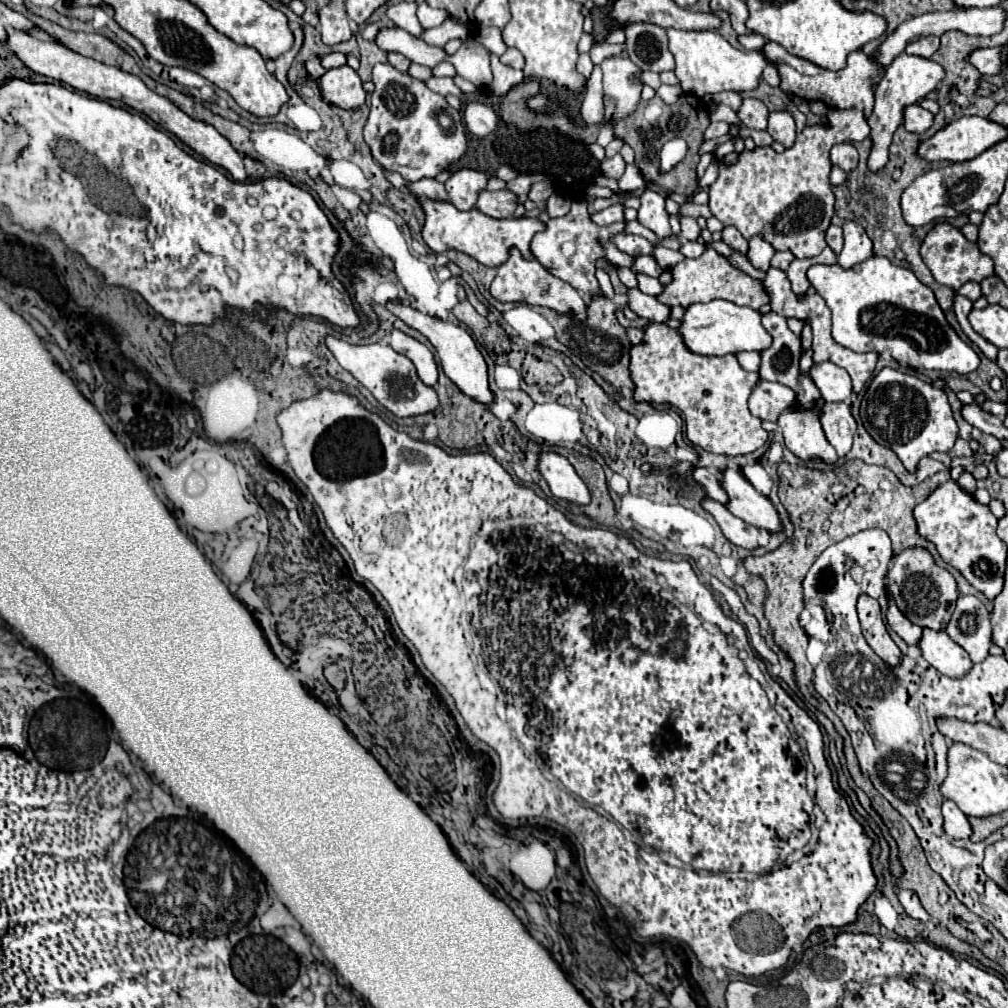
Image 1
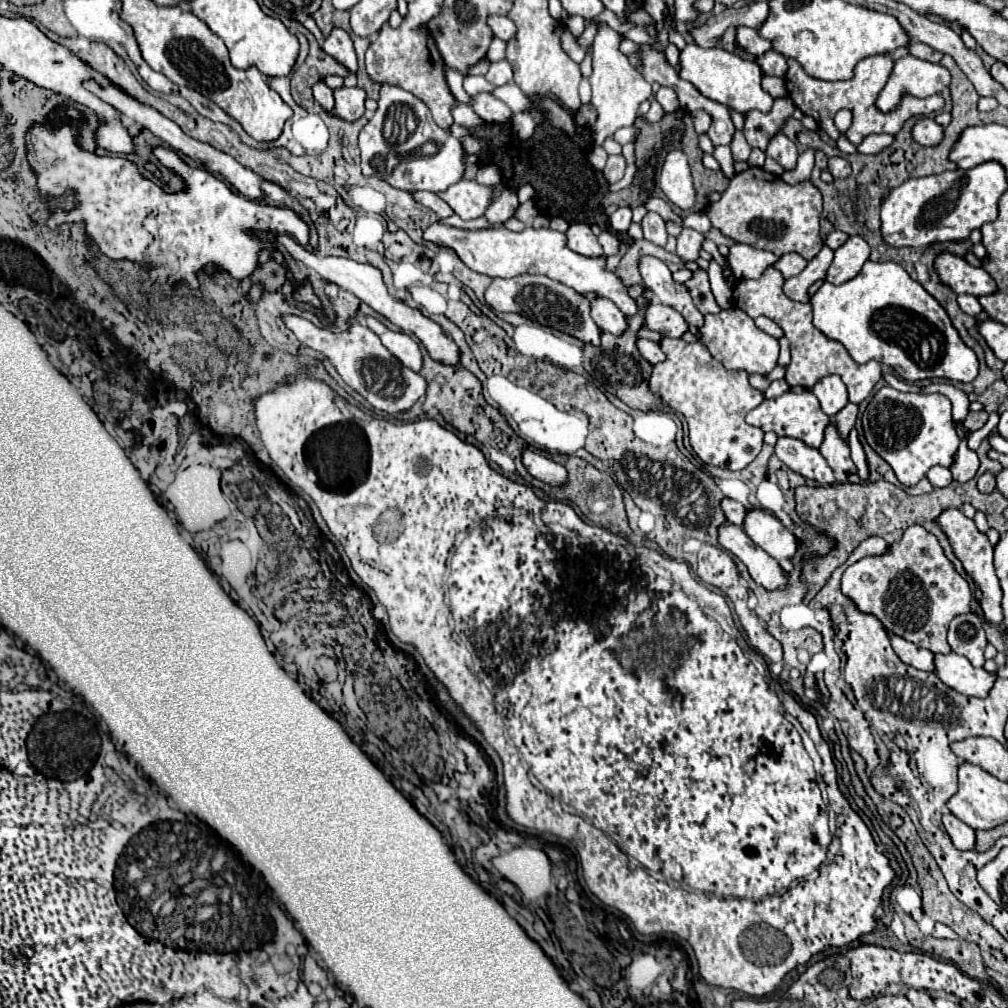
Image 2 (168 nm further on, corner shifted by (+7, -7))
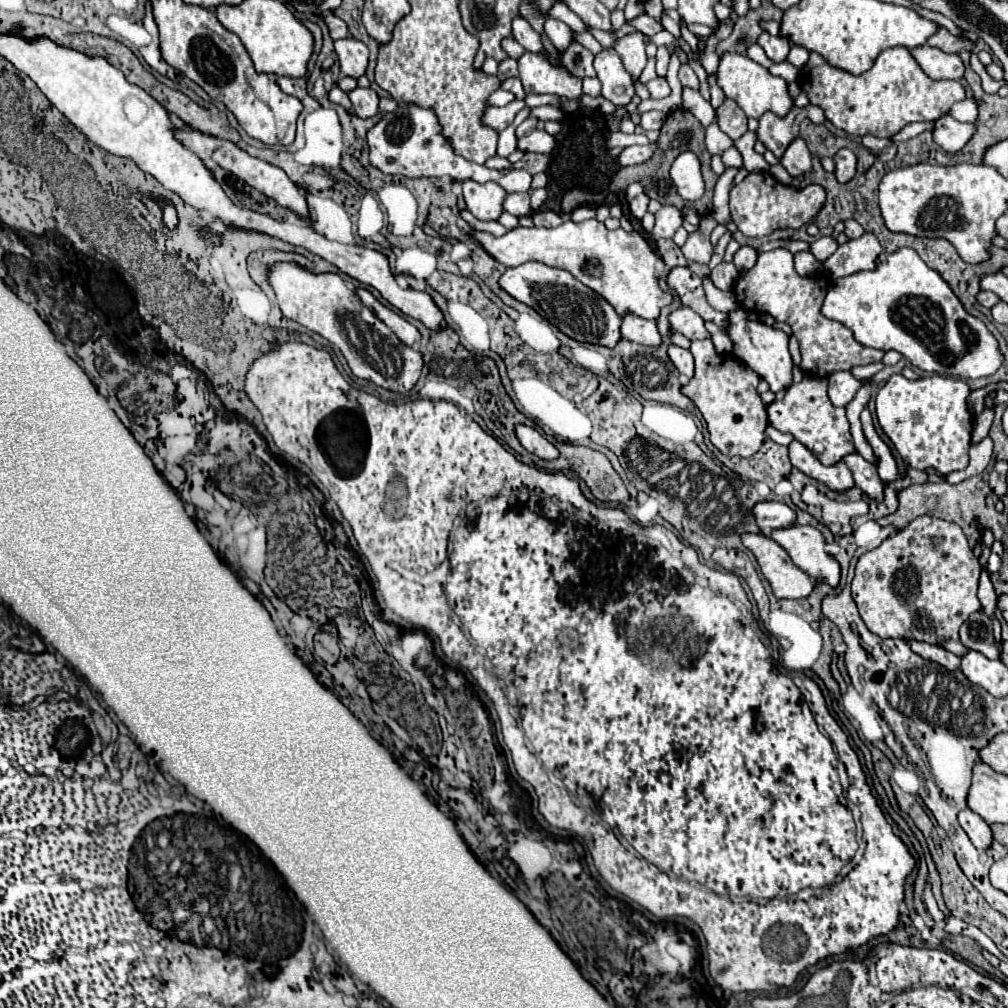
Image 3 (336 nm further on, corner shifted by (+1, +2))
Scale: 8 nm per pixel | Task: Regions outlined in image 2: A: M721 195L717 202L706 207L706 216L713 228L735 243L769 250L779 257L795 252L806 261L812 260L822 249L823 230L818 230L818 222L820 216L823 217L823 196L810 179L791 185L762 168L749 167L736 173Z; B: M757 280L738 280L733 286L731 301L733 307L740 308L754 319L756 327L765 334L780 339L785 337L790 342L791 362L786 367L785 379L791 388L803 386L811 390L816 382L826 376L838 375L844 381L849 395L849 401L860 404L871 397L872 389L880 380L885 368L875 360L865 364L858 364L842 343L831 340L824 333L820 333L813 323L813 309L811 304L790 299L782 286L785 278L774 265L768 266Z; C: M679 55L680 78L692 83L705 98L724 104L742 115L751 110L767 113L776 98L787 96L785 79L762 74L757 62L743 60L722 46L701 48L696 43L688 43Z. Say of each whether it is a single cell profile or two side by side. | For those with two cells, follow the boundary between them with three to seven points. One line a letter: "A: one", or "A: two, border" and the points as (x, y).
A: one
B: two, border (754, 319), (758, 315), (769, 317), (783, 331), (785, 336)
C: two, border (763, 74), (760, 85), (774, 99)

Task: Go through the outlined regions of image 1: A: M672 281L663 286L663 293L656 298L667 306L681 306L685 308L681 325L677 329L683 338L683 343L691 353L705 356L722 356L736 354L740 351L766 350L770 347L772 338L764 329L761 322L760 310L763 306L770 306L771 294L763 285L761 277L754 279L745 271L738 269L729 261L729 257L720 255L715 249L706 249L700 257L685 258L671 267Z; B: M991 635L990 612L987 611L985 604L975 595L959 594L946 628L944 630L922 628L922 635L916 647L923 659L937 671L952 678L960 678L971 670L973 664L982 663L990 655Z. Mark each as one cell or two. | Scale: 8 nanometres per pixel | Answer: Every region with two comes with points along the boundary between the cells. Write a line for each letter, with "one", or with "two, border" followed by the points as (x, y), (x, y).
A: two, border (685, 308), (692, 302), (724, 298), (737, 304), (750, 306), (759, 312)
B: two, border (943, 630), (966, 652), (974, 663)

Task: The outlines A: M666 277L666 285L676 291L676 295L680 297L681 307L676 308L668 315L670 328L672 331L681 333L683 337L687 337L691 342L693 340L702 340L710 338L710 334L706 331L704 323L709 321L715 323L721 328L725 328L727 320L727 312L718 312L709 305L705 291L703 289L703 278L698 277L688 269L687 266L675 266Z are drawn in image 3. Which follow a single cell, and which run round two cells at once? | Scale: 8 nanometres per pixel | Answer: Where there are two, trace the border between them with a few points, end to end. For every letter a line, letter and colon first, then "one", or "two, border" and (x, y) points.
A: two, border (682, 305), (684, 304), (692, 308), (705, 321)

